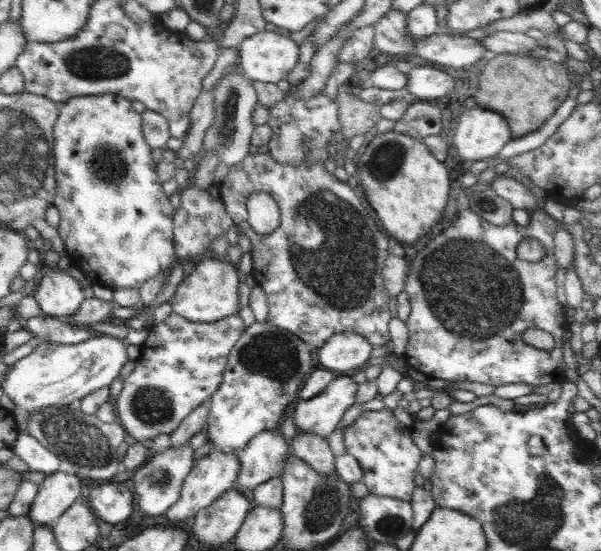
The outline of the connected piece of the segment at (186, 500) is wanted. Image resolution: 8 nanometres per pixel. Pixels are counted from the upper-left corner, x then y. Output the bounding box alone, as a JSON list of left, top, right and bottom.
[165,450,240,524]

